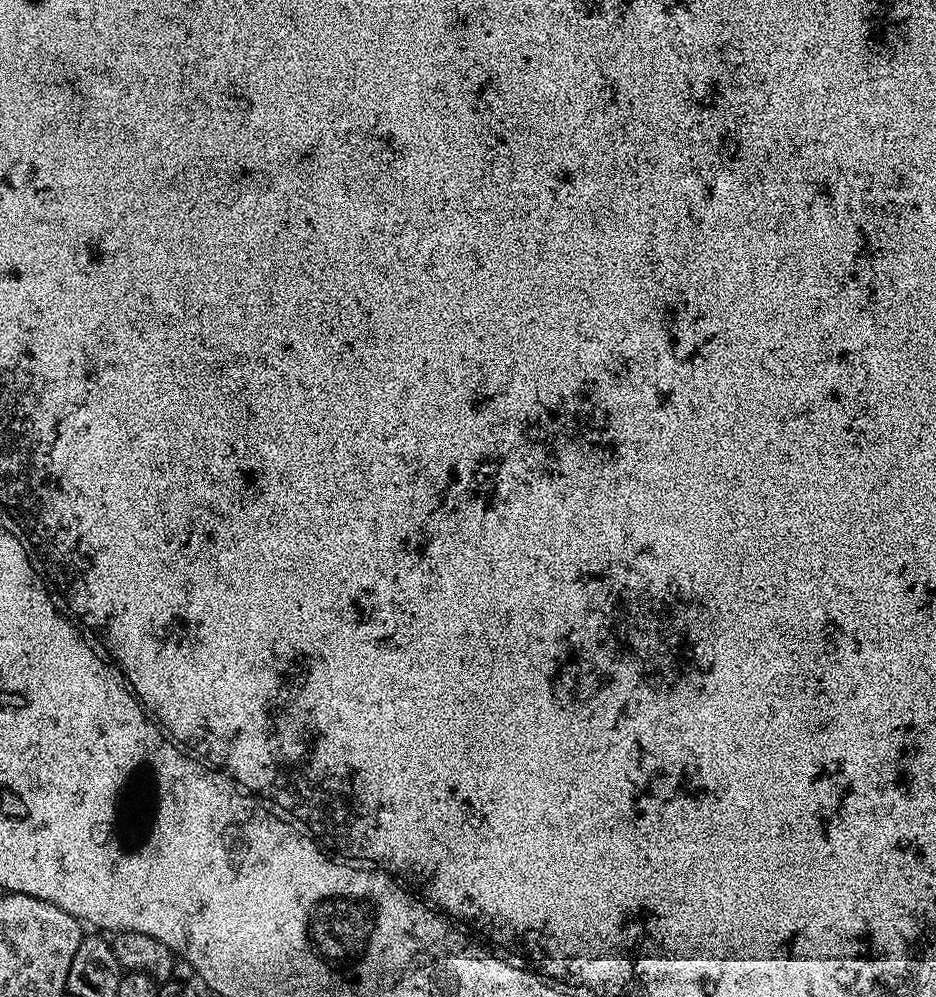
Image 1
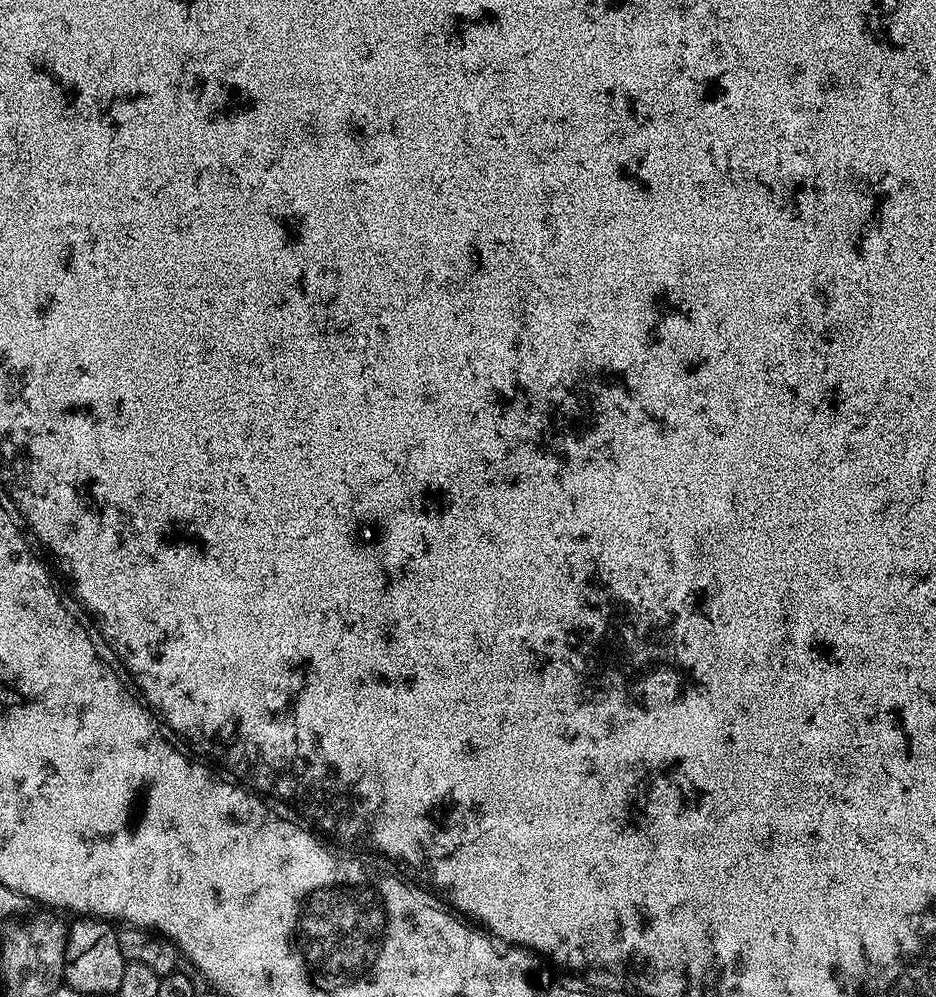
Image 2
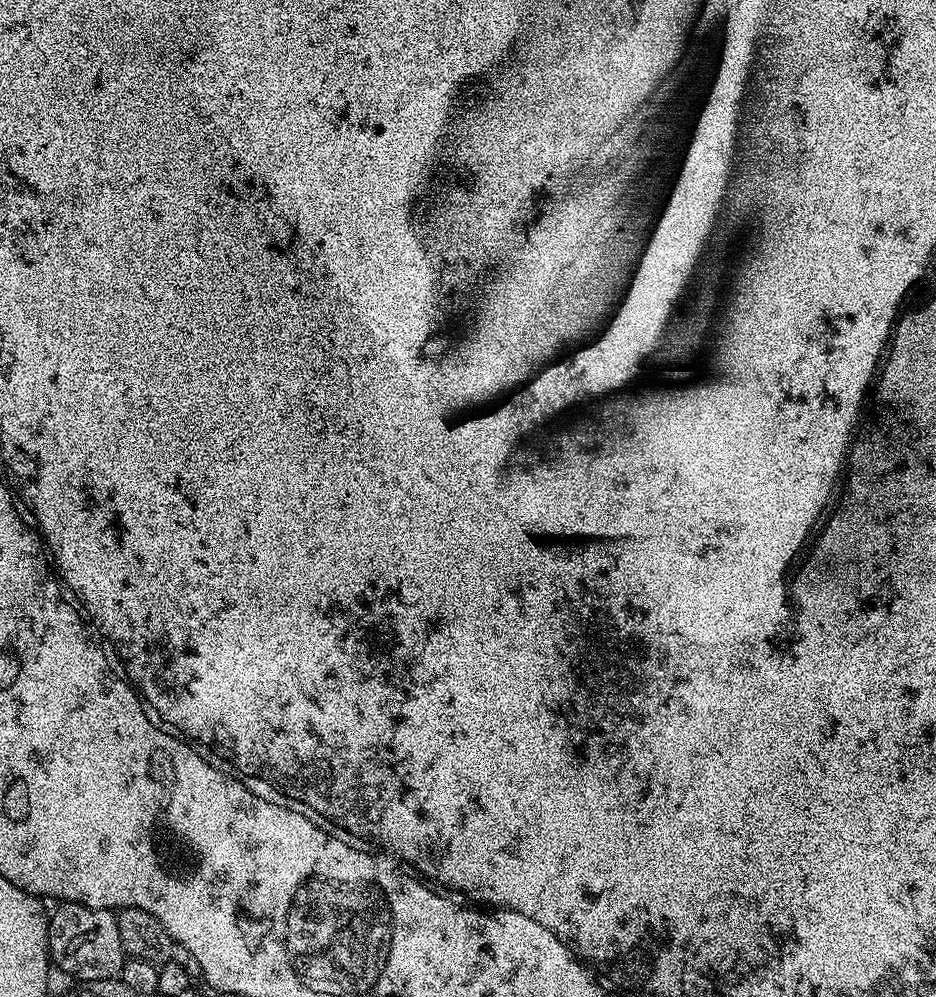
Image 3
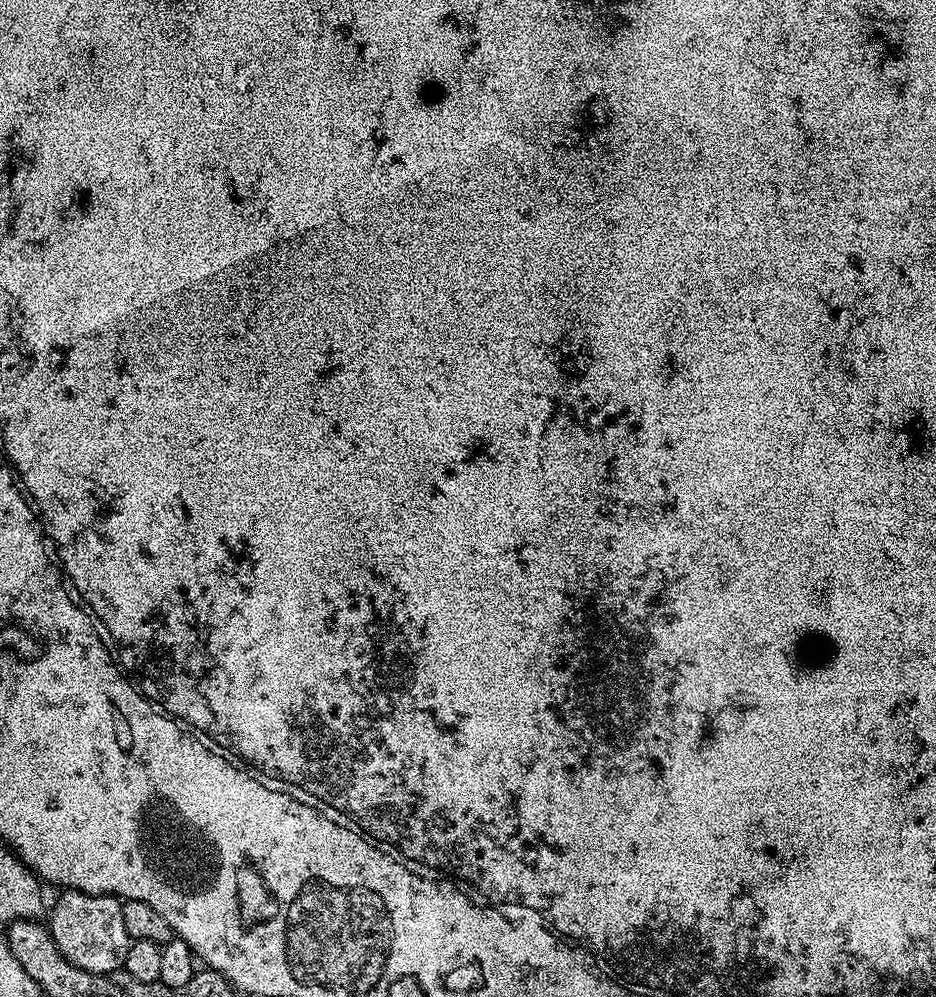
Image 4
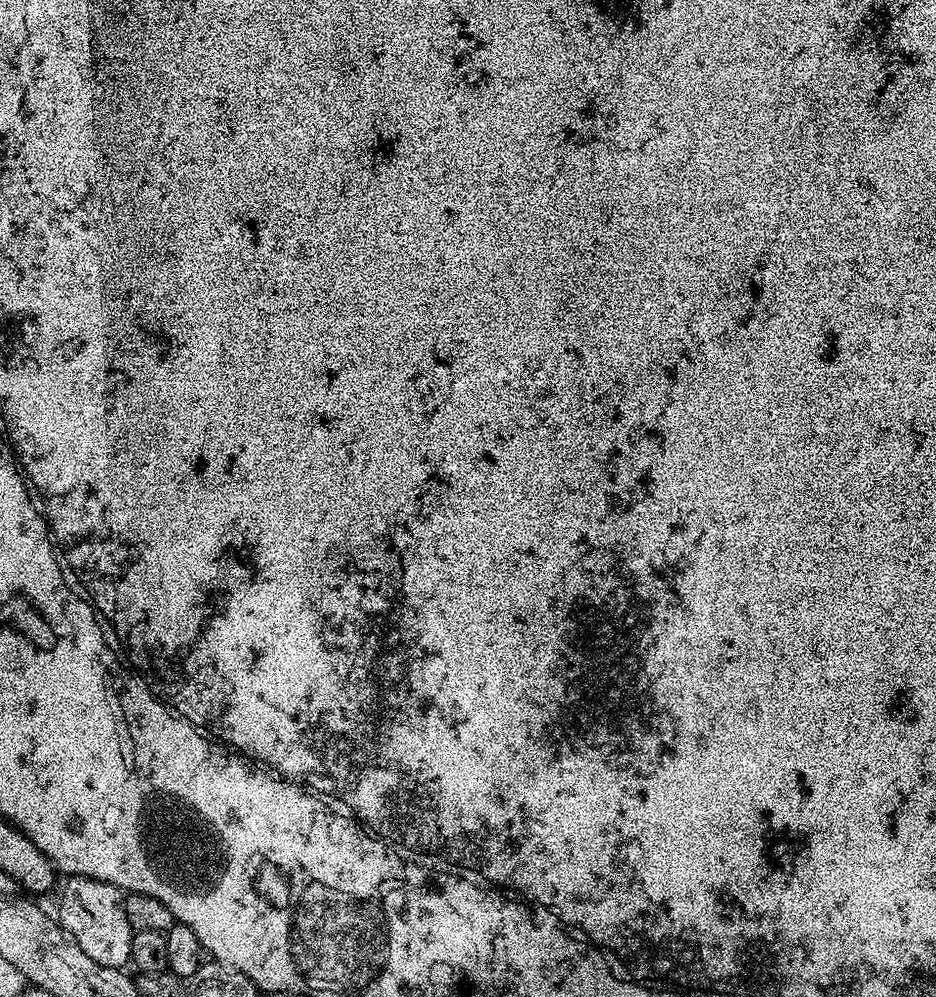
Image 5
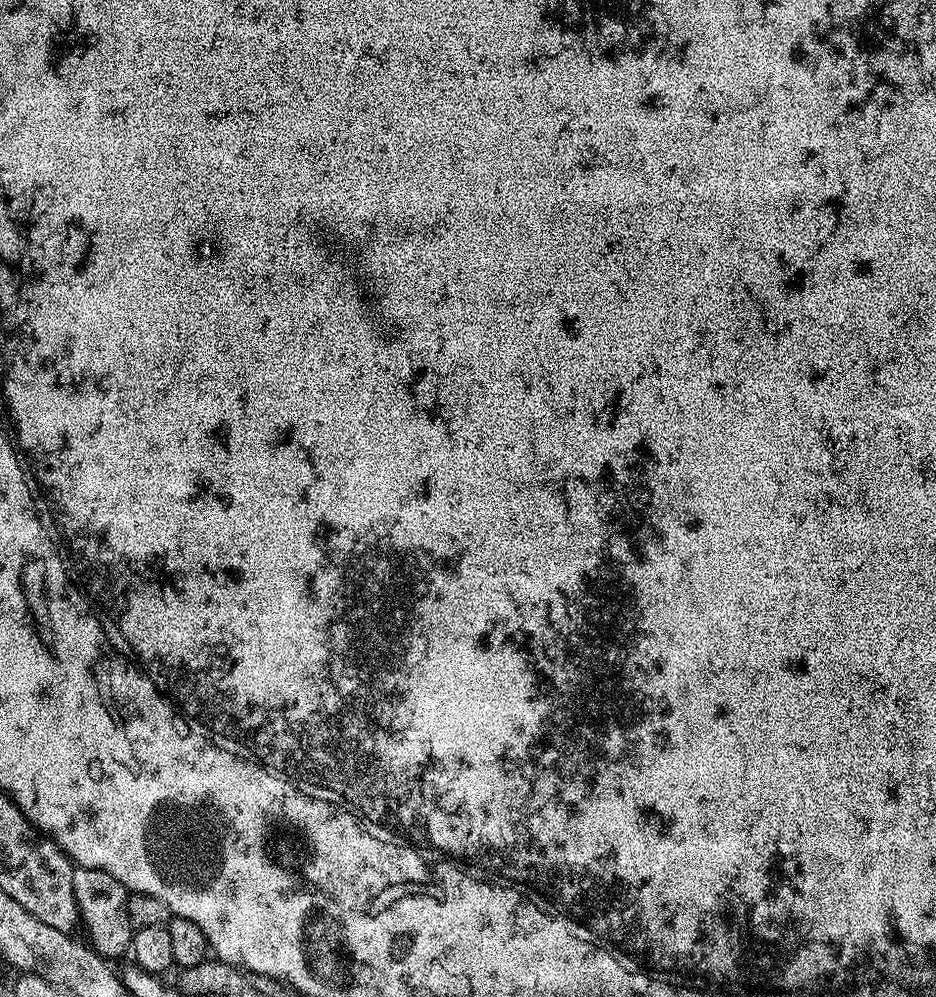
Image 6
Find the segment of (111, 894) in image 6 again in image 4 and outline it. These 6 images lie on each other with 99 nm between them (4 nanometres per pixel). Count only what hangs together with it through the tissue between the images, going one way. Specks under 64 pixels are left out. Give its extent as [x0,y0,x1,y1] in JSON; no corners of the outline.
[46,890,130,976]

